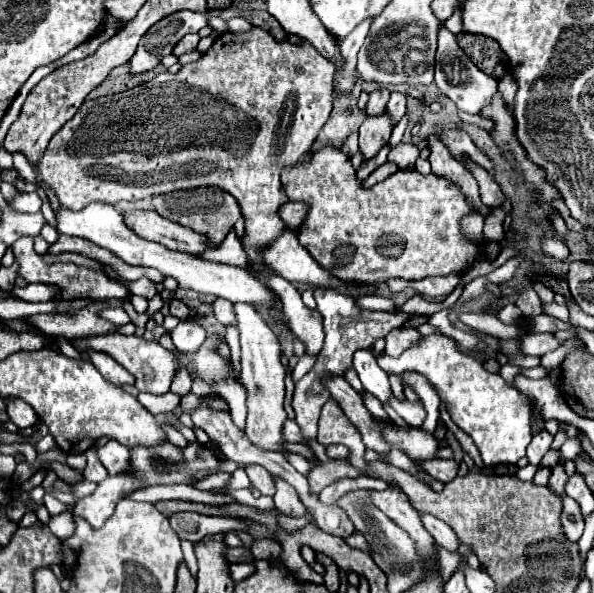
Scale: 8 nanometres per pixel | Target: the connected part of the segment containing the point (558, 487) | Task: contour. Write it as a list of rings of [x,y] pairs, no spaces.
[[[555,465],[555,467],[551,469],[551,477],[549,477],[549,485],[547,485],[547,487],[551,487],[553,493],[557,493],[557,495],[563,497],[565,483],[567,483],[567,475],[565,475],[563,465]]]

